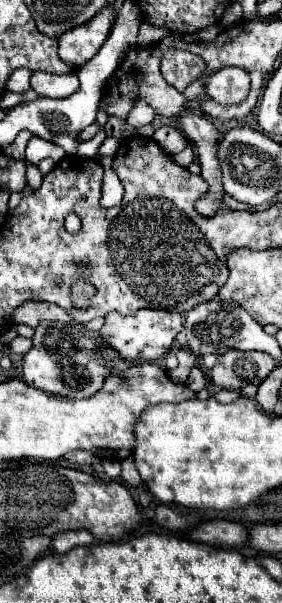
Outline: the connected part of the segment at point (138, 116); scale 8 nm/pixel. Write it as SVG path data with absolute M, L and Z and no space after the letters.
M140 104L140 106L134 106L134 108L130 110L130 114L128 114L126 122L128 122L130 126L134 126L134 128L140 128L140 126L152 124L154 116L156 116L156 114L154 114L154 110L152 110L150 106L146 106L146 104Z

